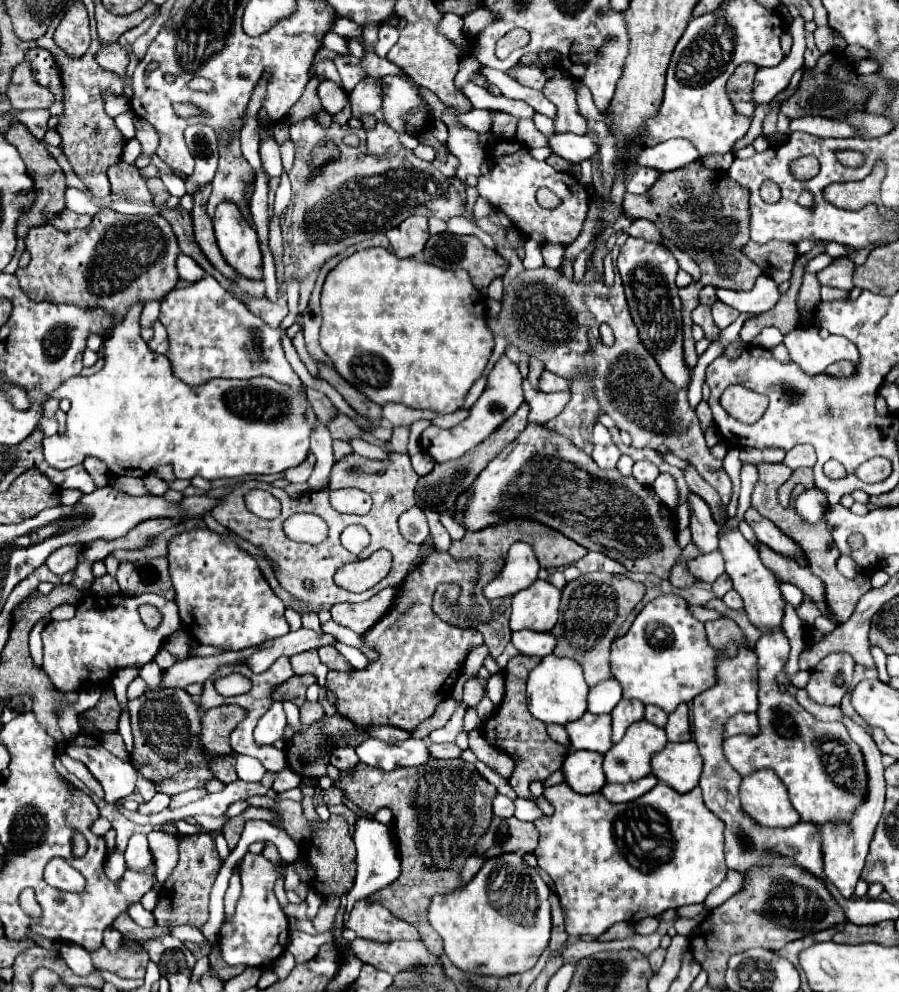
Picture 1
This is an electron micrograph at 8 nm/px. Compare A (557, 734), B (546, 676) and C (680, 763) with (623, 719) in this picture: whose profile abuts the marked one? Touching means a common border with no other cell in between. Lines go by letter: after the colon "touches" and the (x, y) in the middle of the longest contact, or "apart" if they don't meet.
A: apart
B: apart
C: apart

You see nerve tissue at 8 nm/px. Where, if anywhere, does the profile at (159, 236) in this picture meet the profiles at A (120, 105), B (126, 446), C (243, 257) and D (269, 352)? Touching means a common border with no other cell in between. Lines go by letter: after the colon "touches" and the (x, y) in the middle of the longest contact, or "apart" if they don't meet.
A: apart
B: touches (128, 309)
C: apart
D: touches (168, 292)

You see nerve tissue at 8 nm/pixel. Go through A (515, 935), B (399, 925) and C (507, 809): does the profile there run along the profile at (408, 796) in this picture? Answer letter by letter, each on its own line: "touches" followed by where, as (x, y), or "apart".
A: touches (431, 924)
B: touches (397, 915)
C: touches (492, 805)

